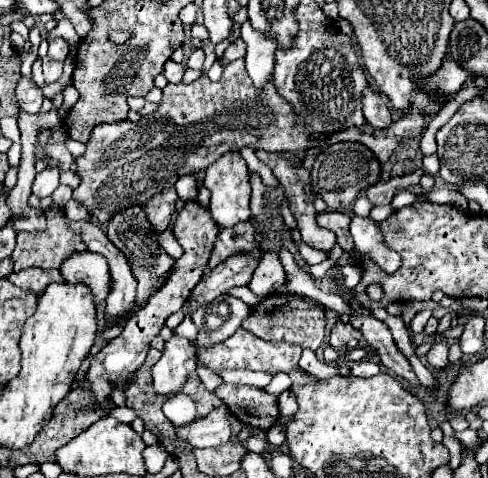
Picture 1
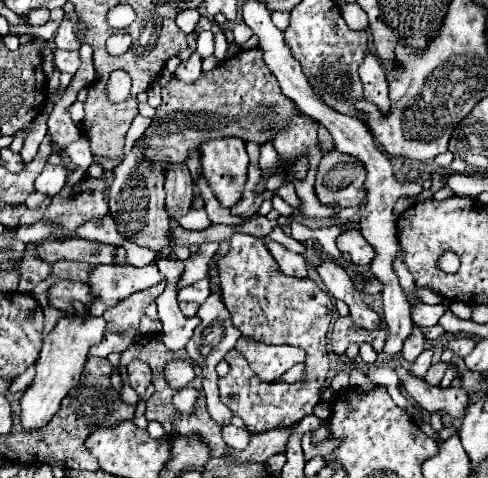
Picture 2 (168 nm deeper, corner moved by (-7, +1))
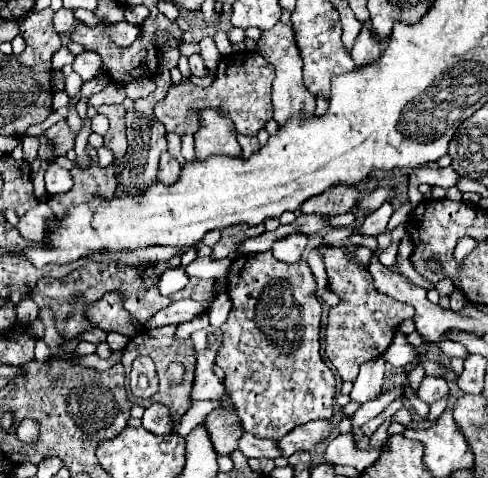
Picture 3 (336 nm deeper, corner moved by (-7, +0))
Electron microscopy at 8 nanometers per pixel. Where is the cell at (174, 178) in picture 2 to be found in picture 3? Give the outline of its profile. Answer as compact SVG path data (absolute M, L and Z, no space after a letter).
M162 152L158 178L160 178L164 184L172 184L172 182L180 176L180 170L182 170L182 166L178 164L178 160L176 160L174 156L170 156L168 152Z

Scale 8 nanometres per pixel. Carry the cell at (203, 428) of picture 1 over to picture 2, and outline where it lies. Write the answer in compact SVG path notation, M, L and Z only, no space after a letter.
M234 425L222 427L222 437L224 437L226 445L232 449L244 449L248 445L248 439L250 439L250 435L246 435L242 429L238 429Z

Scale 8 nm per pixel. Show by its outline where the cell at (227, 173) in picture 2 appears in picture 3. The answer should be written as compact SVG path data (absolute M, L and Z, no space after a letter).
M200 110L200 128L194 134L196 158L204 160L214 154L240 156L242 148L236 140L234 122L220 110Z

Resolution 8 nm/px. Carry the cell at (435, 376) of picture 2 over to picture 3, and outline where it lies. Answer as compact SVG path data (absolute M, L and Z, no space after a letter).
M424 376L422 386L418 390L418 398L424 400L426 404L434 404L436 400L444 398L448 394L448 386L444 378L436 378L436 376Z

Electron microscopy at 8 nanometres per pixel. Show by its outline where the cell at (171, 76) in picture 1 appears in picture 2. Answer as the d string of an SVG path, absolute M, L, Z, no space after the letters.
M196 51L192 53L190 59L182 61L178 65L178 69L174 71L176 79L180 79L182 83L194 83L200 77L200 73L202 73L202 69L200 69L200 55Z

